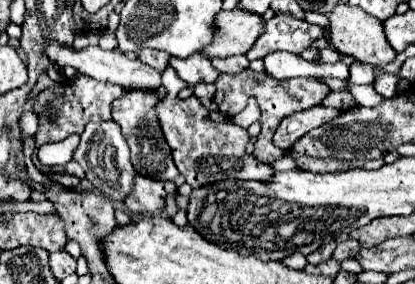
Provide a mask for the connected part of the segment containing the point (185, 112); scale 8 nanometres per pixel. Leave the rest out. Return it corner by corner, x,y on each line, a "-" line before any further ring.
197,96
181,98
163,98
157,106
157,118
163,130
163,136
173,152
175,166
185,176
187,184
201,188
203,184
213,184
217,180
259,180
269,182
275,174
275,168
257,160
253,154
245,152
249,142
249,132
237,124
213,122
207,108

